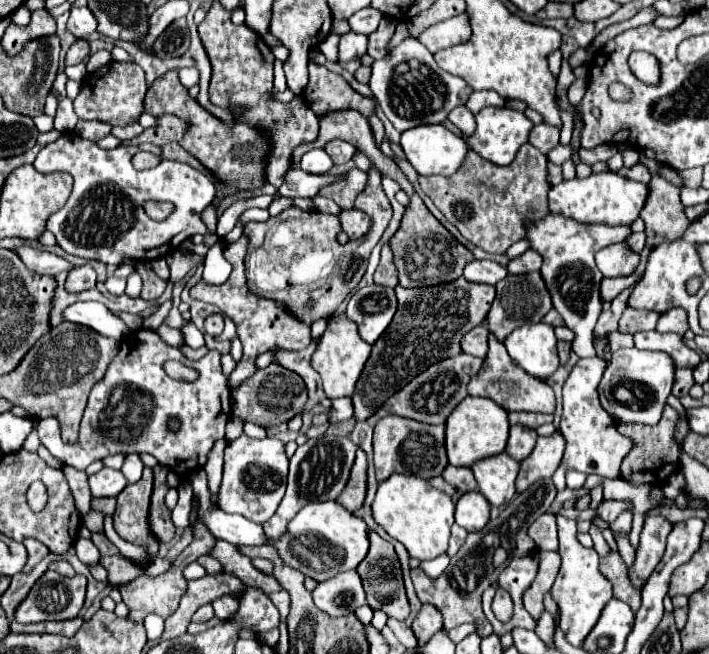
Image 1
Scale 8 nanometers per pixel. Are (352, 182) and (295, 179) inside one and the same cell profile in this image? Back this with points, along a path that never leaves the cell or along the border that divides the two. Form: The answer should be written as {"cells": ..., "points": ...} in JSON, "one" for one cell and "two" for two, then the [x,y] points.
{"cells":"two","points":[[318,195],[320,188],[323,188],[325,185],[328,185],[329,183],[333,183],[333,181],[339,179],[340,176]]}

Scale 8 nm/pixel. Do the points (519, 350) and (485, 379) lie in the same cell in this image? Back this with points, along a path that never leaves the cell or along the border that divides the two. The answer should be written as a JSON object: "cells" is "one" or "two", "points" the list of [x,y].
{"cells":"two","points":[[503,342],[508,354],[521,369],[525,370],[525,373],[546,381]]}

